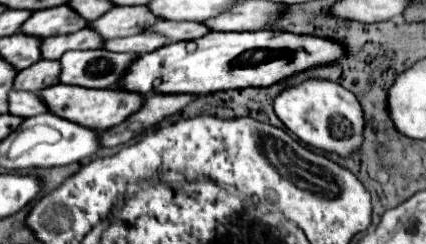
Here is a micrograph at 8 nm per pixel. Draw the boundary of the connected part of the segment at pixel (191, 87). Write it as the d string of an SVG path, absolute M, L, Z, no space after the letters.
M255 30L255 32L209 32L203 38L189 42L171 42L155 52L143 54L133 62L125 80L121 80L123 90L147 94L149 90L165 94L211 94L221 90L235 90L247 86L273 86L293 74L337 62L341 58L343 44L341 40L321 38L311 34L293 34L293 32L273 32L273 30Z

